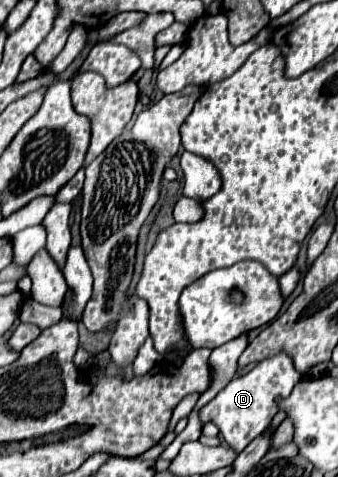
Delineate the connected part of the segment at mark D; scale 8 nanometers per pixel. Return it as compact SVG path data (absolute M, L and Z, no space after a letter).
M287 354L271 356L263 362L259 362L249 374L235 376L211 402L207 402L199 410L199 420L203 424L213 422L219 426L221 436L227 440L227 444L240 453L243 448L263 430L269 426L271 418L277 414L275 410L275 396L287 396L287 392L293 390L295 382L301 378L301 374L293 368L291 358Z

